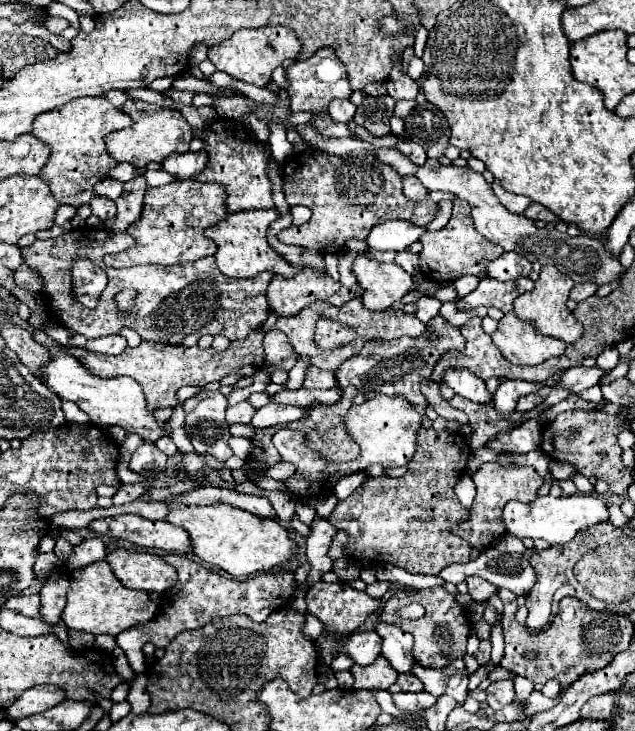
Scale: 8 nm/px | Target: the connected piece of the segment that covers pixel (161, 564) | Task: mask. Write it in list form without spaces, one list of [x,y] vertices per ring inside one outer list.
[[[117,548],[105,556],[115,576],[133,590],[165,592],[177,584],[177,570],[163,560],[163,556],[151,552],[135,552]]]

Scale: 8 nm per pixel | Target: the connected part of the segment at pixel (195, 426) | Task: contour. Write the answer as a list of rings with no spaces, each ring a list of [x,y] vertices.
[[[207,392],[215,394],[203,400],[197,400],[197,404],[187,410],[185,414],[185,432],[199,454],[211,454],[213,458],[225,462],[233,456],[233,450],[229,448],[229,424],[225,420],[225,408],[227,398],[219,392]]]

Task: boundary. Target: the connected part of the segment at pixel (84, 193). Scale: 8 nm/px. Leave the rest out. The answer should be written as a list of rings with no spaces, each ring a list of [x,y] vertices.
[[[89,96],[85,100],[73,100],[73,104],[65,104],[65,108],[55,108],[37,116],[33,122],[33,134],[51,146],[51,156],[45,168],[41,170],[41,178],[47,180],[53,196],[59,204],[83,206],[89,204],[93,196],[93,184],[101,182],[109,176],[109,172],[117,166],[117,162],[105,152],[105,136],[115,130],[129,128],[133,118],[119,108],[115,108],[105,96]]]

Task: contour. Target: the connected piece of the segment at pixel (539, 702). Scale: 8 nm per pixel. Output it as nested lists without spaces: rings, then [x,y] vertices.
[[[533,690],[531,696],[525,700],[525,714],[537,714],[537,712],[543,712],[543,710],[549,710],[556,706],[562,696],[563,690],[553,700],[545,698],[539,690]]]

